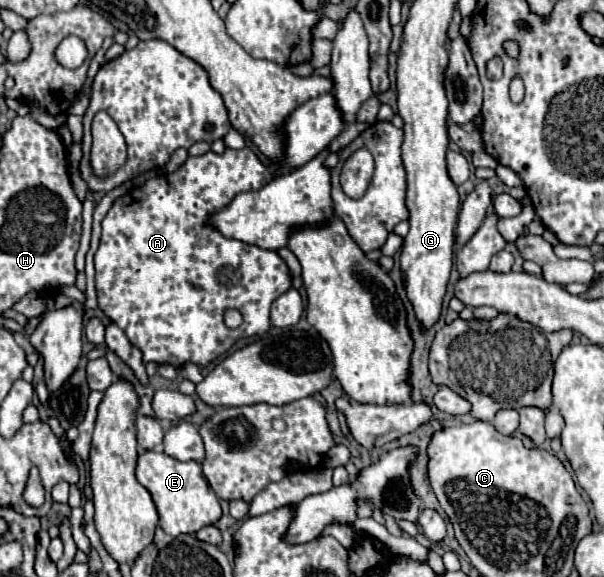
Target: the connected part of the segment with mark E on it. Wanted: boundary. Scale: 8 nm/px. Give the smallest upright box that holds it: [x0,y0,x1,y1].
[136,452,222,536]

